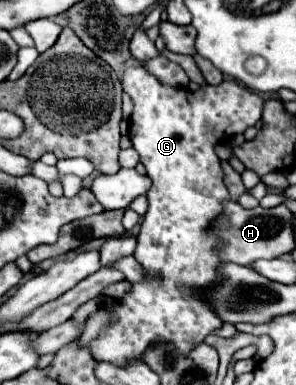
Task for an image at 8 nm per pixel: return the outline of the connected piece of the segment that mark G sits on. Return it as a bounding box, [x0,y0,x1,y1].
[91,64,263,364]

